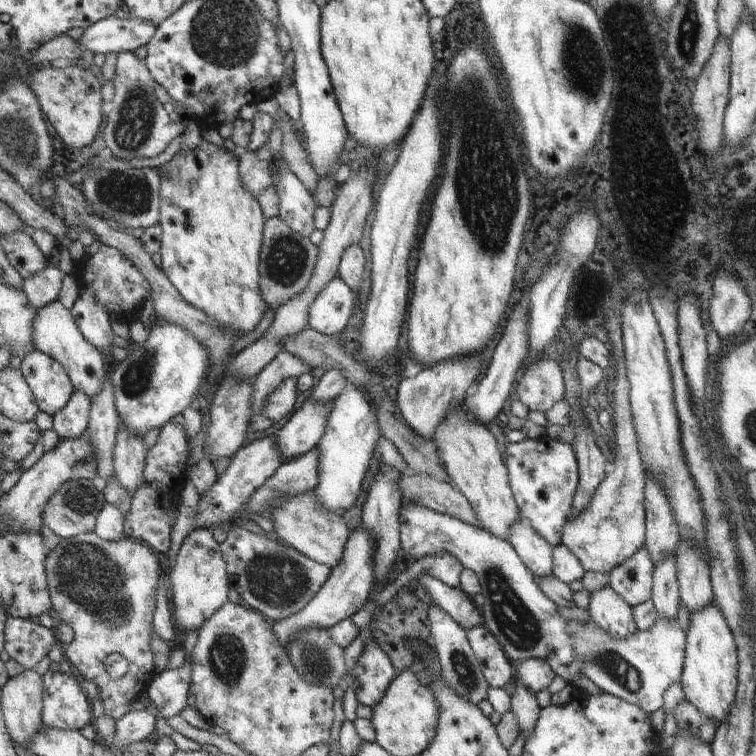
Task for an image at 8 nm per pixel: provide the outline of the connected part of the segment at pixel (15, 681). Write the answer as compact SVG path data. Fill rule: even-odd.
M34 668L10 677L2 687L3 717L14 745L27 748L31 736L42 726L43 697L43 680Z

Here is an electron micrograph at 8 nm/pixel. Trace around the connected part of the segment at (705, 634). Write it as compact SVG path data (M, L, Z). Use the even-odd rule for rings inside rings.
M714 600L690 613L689 619L690 624L685 631L683 673L679 684L692 706L708 715L718 726L725 721L737 691L739 660L736 641L723 612Z

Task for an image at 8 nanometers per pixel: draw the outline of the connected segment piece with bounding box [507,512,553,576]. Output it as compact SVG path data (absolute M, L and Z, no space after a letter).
M520 512L512 523L507 541L532 574L542 576L553 574L553 547L530 526L528 519L520 516Z

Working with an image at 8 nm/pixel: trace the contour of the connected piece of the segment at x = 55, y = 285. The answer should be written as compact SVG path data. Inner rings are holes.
M49 264L41 273L32 278L23 280L23 293L28 304L38 310L55 300L58 300L64 273L52 264Z

